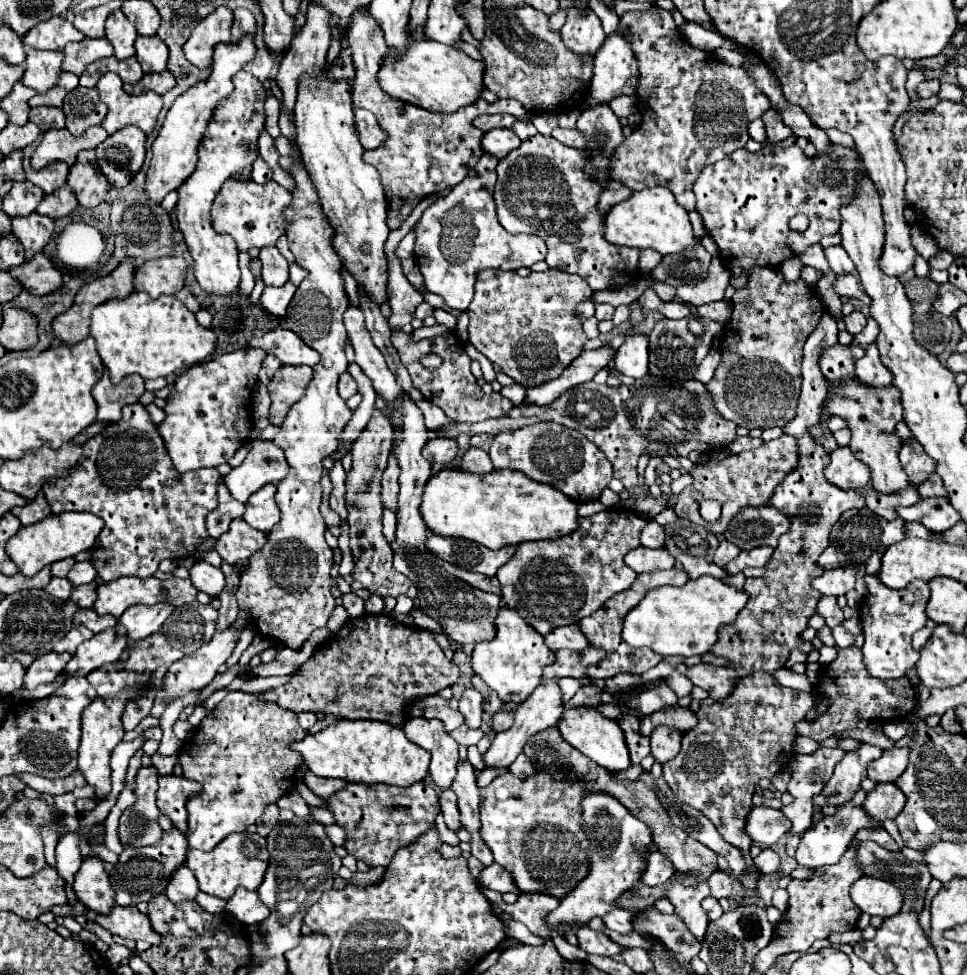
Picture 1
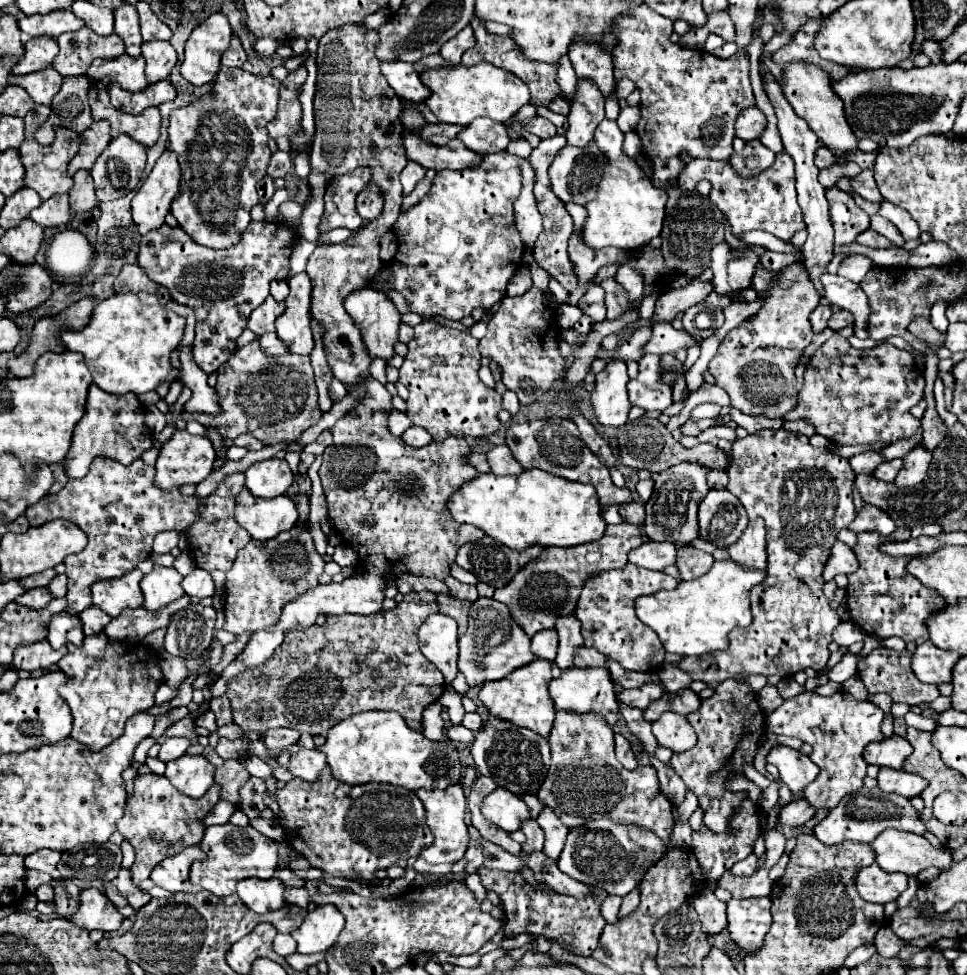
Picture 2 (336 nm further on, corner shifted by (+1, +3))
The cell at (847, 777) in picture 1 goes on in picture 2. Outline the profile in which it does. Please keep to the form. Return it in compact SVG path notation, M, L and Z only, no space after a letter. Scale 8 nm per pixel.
M840 690L832 696L818 696L814 692L802 692L794 700L786 700L778 710L768 714L766 730L782 736L794 736L812 746L810 760L820 768L818 780L804 790L804 798L816 810L832 810L846 794L852 794L864 786L866 762L862 750L866 744L884 740L880 724L884 712L872 702L858 702L848 692Z

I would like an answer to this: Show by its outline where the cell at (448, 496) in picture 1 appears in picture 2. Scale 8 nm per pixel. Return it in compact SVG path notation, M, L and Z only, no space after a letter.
M526 470L518 476L496 476L492 472L478 474L462 484L446 506L456 522L484 530L486 536L512 550L526 550L534 544L578 546L600 540L606 530L606 522L600 516L602 506L590 484L570 482L542 470Z

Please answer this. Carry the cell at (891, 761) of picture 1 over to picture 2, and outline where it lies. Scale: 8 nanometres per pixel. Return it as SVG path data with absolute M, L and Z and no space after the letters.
M890 736L882 742L872 742L864 750L864 760L874 766L886 766L900 770L904 760L912 754L912 746L906 738L902 736Z

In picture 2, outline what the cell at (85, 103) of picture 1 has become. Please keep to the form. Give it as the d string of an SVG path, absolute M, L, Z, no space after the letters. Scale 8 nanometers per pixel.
M80 76L78 80L64 80L60 92L52 100L52 114L48 122L36 132L36 140L40 144L50 144L54 140L54 126L66 126L74 132L84 132L92 124L88 92L91 86L86 76Z

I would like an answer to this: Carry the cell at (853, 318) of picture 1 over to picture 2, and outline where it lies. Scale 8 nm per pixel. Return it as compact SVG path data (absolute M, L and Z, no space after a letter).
M838 310L838 312L834 312L832 318L828 320L828 328L832 328L832 330L840 330L840 328L852 326L852 324L854 324L854 318L850 316L848 310Z

